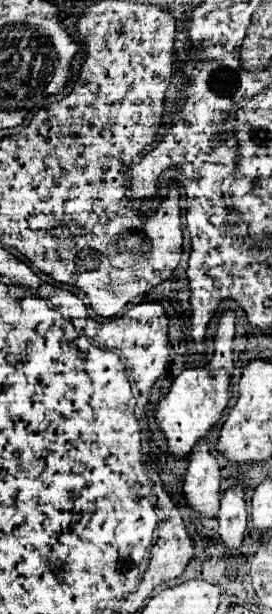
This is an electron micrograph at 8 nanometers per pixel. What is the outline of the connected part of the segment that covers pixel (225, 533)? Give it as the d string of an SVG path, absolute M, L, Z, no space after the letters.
M232 487L226 493L222 493L218 523L220 523L218 535L222 543L228 547L230 555L236 555L246 535L246 523L248 523L246 495L242 487Z

